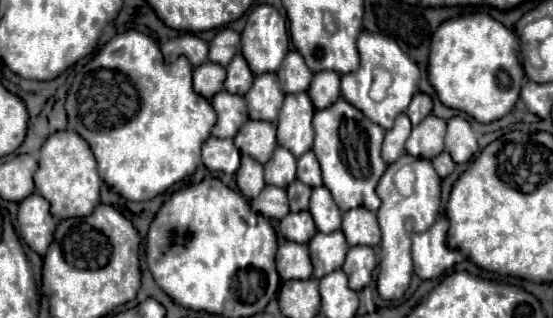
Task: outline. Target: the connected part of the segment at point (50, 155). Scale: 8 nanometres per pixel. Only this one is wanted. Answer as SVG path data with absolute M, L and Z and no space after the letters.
M56 132L52 134L40 148L40 166L38 172L34 174L34 184L36 190L48 198L50 206L52 206L52 216L56 220L64 220L64 218L82 218L84 214L92 214L92 210L98 206L100 202L100 176L96 170L96 160L94 154L88 146L88 142L84 142L84 138L80 138L80 134L76 132Z

